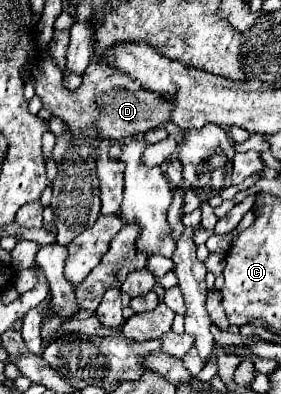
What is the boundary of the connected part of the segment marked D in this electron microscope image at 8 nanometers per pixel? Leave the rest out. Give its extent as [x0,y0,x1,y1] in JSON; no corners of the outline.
[31,56,171,140]

